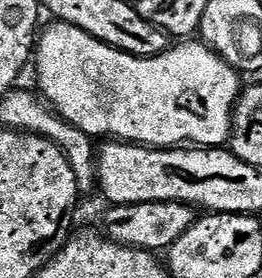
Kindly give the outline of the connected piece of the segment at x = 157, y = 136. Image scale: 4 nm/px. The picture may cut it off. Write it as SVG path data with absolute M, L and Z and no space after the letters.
M60 20L51 24L47 29L45 26L37 38L32 69L38 72L41 96L69 125L84 131L91 139L111 137L156 149L182 147L187 143L194 147L222 147L229 142L230 119L240 92L240 74L201 40L175 44L155 57L133 57L80 31L80 27Z

